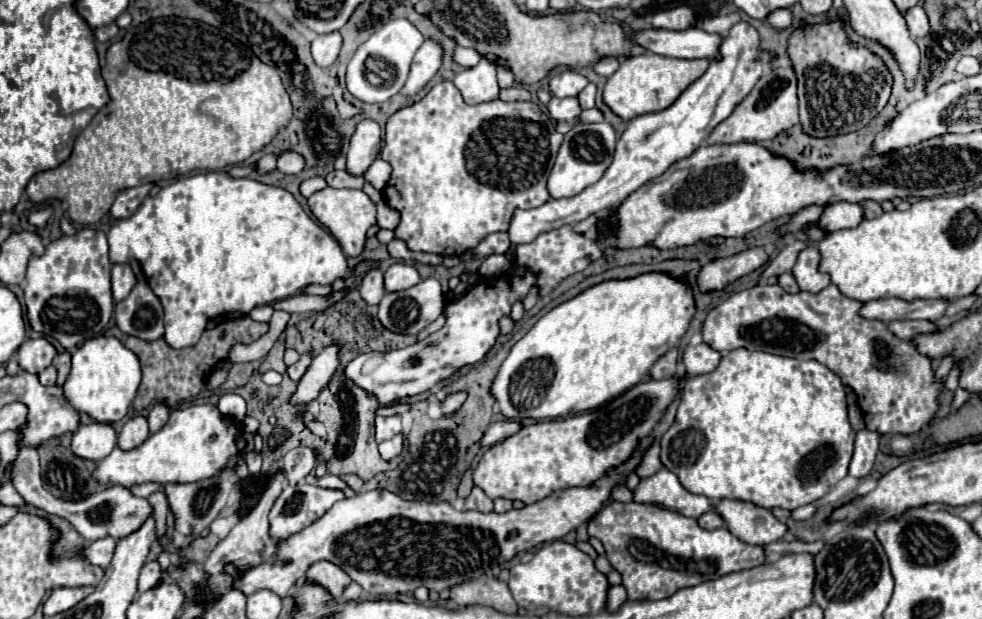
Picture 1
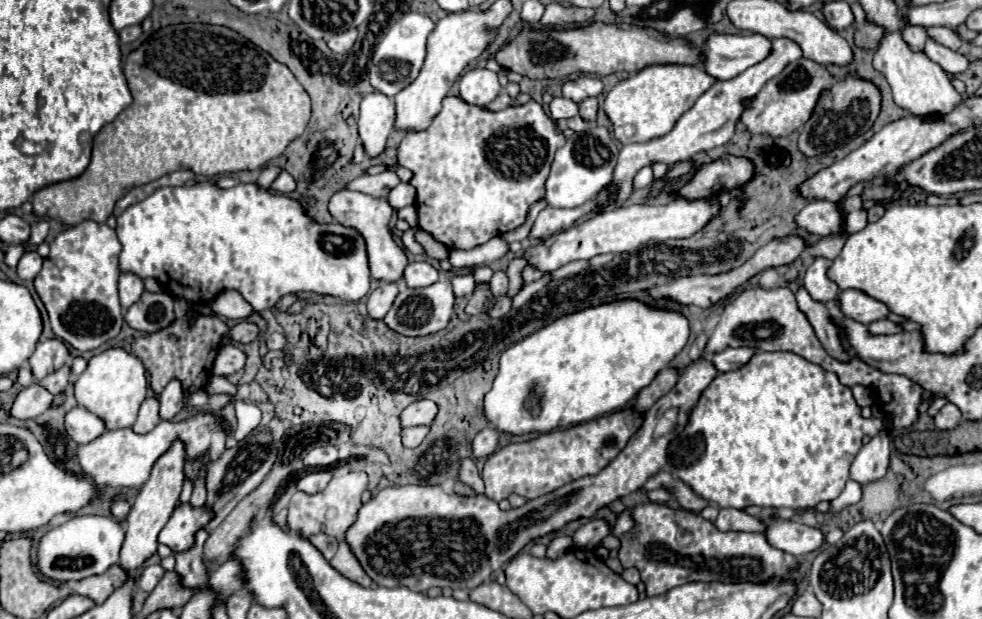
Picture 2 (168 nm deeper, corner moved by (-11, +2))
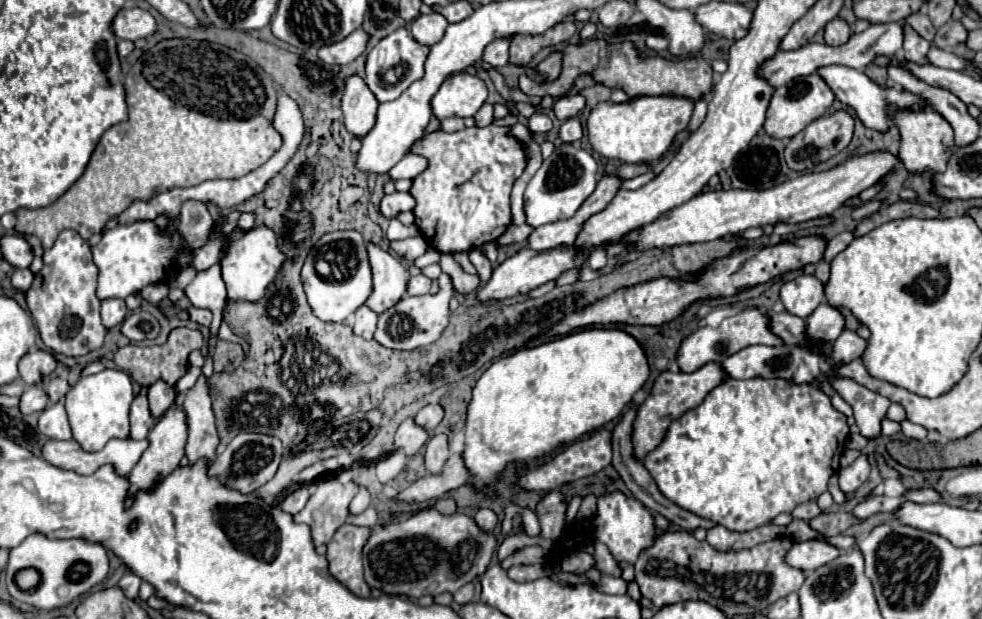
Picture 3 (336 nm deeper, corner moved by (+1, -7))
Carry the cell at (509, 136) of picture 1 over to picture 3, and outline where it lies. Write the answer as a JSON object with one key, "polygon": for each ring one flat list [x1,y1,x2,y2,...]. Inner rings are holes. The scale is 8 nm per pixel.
{"polygon":[[472,126,462,132,444,132,442,128,438,128,416,140,410,152,428,160,428,168,418,174,410,186,410,194,416,200,414,224,418,226,428,246,442,254,470,252,480,248,482,244,496,242,508,230,508,226,512,224,510,192,528,164,528,154,522,142,514,134,510,134,510,126]]}

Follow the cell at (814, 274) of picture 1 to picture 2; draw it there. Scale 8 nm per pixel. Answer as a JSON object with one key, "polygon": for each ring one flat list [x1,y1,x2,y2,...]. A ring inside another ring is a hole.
{"polygon":[[816,257,816,261,806,269,804,289,810,293,810,297,814,301,828,303,838,297,838,291,840,291,838,285,826,277,826,271,830,265,832,265,832,261,828,261,824,257]]}

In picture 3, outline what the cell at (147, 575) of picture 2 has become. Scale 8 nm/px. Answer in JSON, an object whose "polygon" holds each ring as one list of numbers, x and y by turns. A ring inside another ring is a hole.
{"polygon":[[126,572,126,574,120,578,120,582,118,582,118,586,124,590,124,594,126,594,130,600,138,600,140,584,142,584,140,576,136,576,136,574,132,574,132,572]]}

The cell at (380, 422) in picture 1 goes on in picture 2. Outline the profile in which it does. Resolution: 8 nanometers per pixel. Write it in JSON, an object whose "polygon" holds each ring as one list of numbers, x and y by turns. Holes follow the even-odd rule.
{"polygon":[[420,399,408,405,404,409,404,415,400,415,400,419,402,419,402,427,412,427,412,425,430,425,436,415,438,415,436,403,430,399]]}

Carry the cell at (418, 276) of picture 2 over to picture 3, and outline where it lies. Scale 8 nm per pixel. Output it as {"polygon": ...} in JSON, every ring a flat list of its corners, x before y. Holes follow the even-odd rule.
{"polygon":[[420,274,420,276,412,276,412,278,408,280,408,296,428,294,430,284,432,284,432,280,430,280,430,278,426,278,424,274]]}

